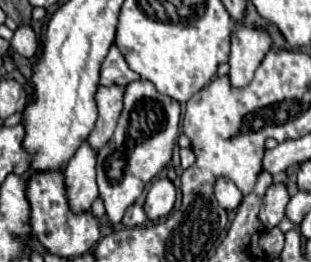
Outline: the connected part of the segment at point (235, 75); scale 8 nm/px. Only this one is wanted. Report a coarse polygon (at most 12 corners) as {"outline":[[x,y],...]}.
{"outline":[[237,24],[229,78],[241,88],[271,48],[261,26]]}

